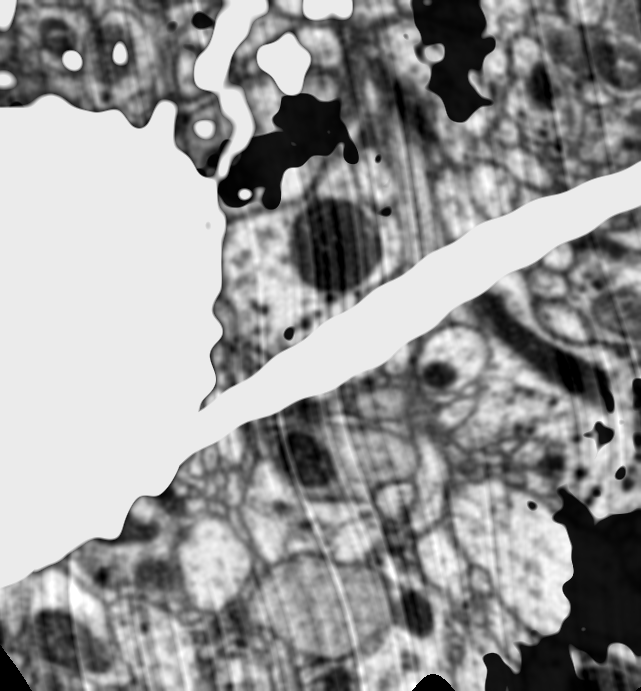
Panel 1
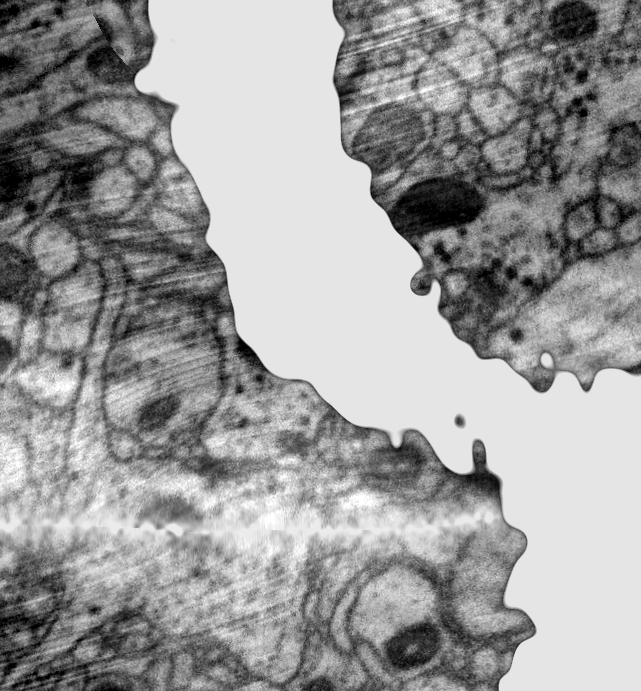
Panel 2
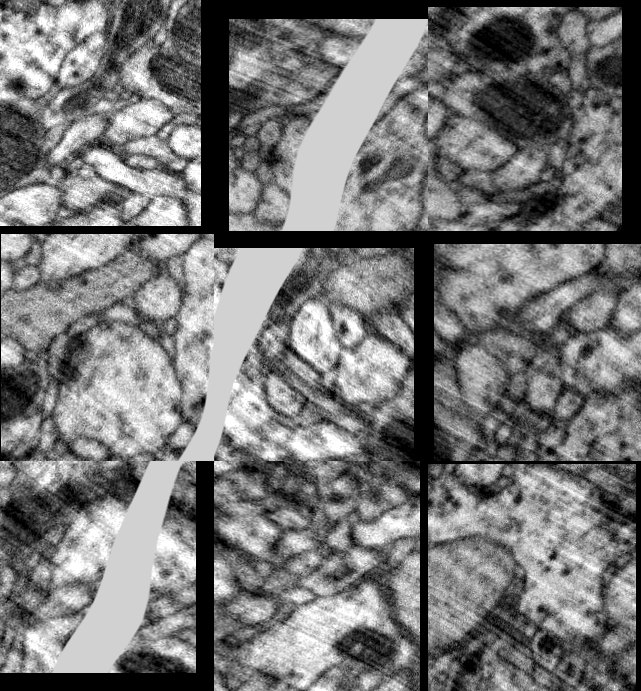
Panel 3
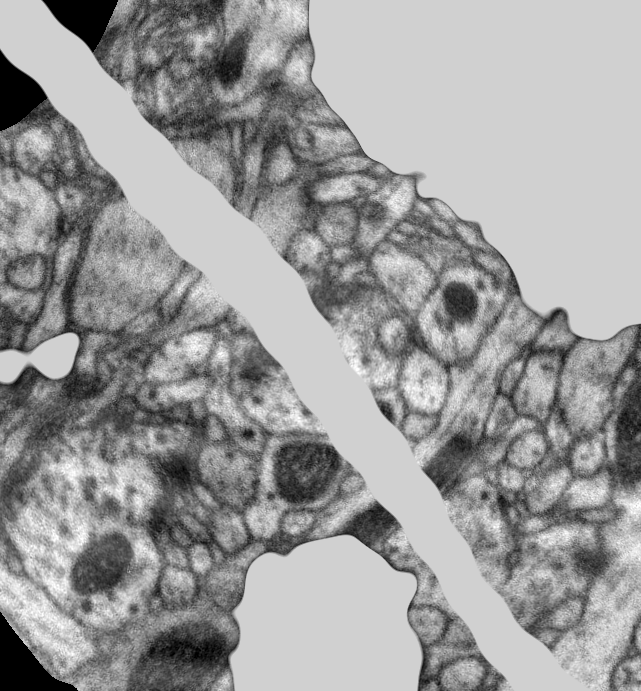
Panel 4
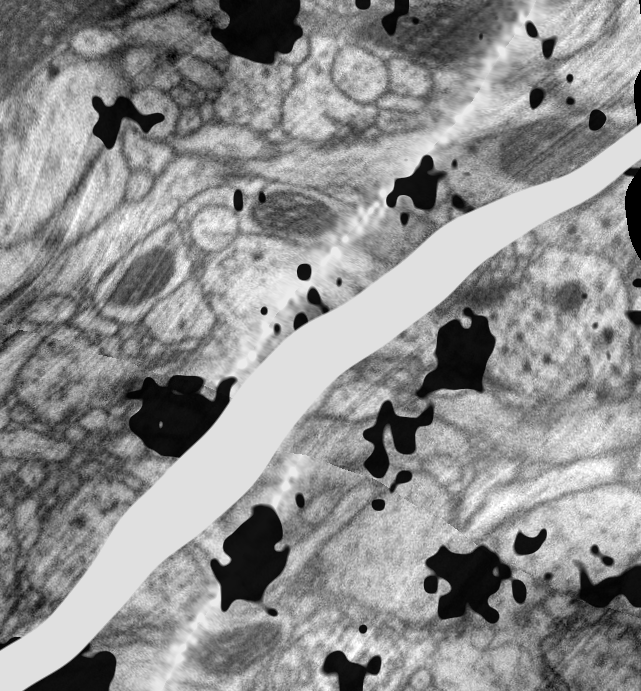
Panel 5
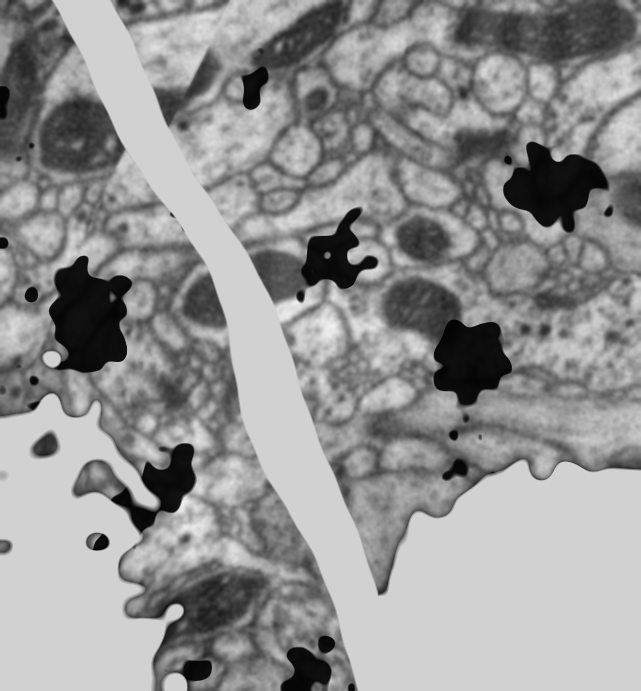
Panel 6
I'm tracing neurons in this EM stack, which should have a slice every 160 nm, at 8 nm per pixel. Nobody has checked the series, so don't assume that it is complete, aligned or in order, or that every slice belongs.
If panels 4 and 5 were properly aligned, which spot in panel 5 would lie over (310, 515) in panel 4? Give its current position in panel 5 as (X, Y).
(329, 194)

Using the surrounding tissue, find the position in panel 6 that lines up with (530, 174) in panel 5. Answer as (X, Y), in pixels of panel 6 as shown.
(625, 218)

